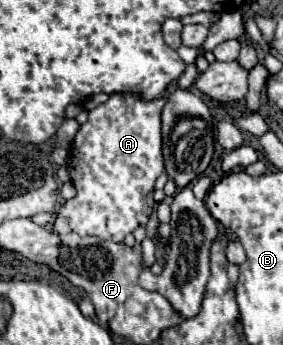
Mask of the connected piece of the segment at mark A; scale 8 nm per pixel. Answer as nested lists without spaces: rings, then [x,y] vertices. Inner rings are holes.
[[[163,92],[159,100],[139,100],[131,94],[111,94],[107,102],[89,110],[89,120],[79,128],[69,158],[69,172],[77,188],[77,196],[59,206],[51,232],[77,232],[79,236],[123,242],[127,234],[133,234],[139,226],[147,224],[153,210],[155,180],[165,172],[161,156],[161,110],[167,96],[169,92]]]

